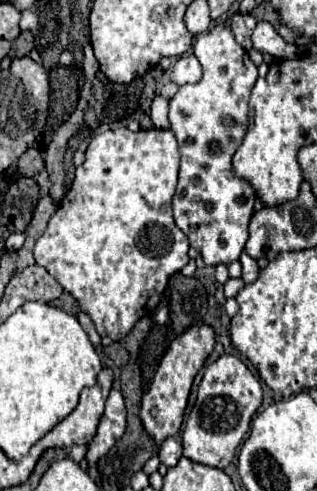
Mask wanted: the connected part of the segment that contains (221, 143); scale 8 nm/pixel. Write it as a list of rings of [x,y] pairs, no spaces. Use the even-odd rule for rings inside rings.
[[[219,23],[209,33],[201,33],[195,39],[193,53],[203,67],[203,77],[195,85],[183,85],[169,101],[169,121],[171,131],[179,141],[181,153],[181,169],[179,169],[179,185],[173,197],[173,217],[177,227],[187,235],[193,249],[197,249],[207,265],[233,263],[239,259],[245,243],[247,243],[247,225],[253,215],[255,205],[255,187],[233,173],[233,155],[241,145],[241,139],[247,131],[247,113],[249,113],[249,95],[257,81],[257,67],[249,59],[247,51],[233,39],[233,33]]]

